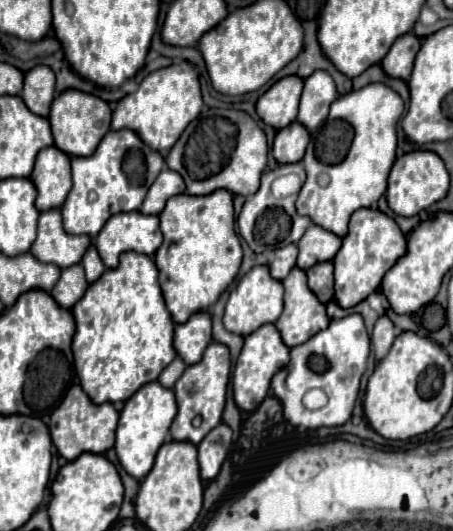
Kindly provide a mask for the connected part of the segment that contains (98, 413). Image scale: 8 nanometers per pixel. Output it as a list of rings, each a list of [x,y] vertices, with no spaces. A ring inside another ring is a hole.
[[[75,384],[67,390],[63,402],[51,414],[49,430],[51,430],[51,438],[53,438],[53,444],[57,446],[59,454],[67,460],[75,460],[83,452],[103,454],[105,450],[109,450],[115,442],[117,420],[119,420],[119,412],[115,410],[115,406],[111,402],[93,404],[89,400],[89,396],[81,390],[81,386]]]

